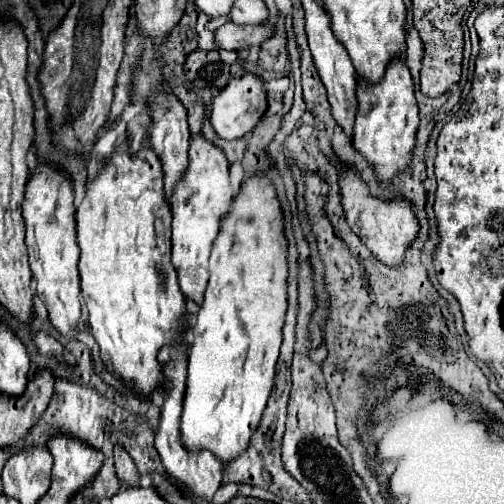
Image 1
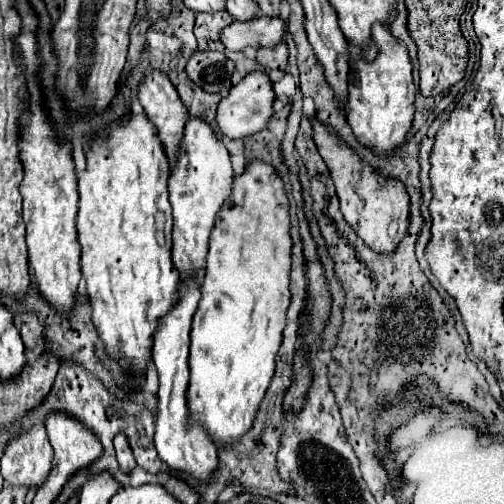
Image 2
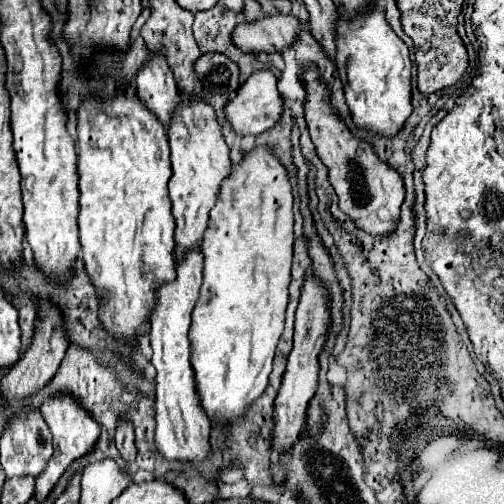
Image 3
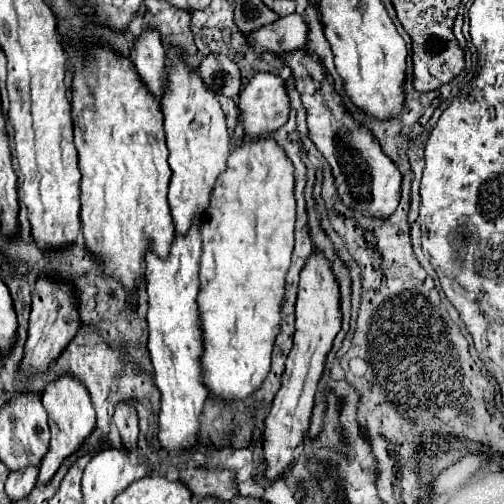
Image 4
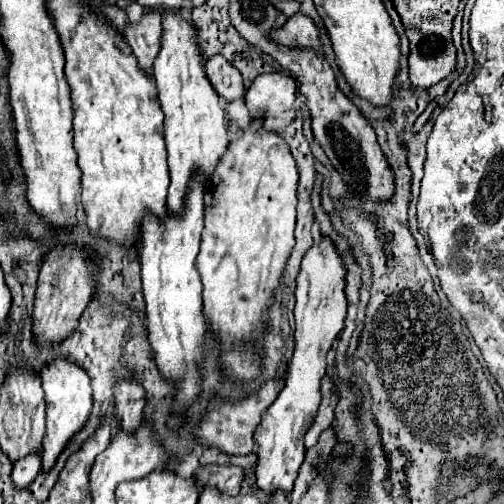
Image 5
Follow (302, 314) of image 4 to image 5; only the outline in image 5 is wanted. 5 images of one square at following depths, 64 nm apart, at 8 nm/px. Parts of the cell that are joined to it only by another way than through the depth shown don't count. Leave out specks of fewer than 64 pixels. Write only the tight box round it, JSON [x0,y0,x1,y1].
[256,240,346,494]

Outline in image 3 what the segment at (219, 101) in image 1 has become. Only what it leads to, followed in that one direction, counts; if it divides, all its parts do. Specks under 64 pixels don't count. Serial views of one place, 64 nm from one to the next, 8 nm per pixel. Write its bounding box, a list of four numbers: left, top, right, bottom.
[224,70,282,136]

